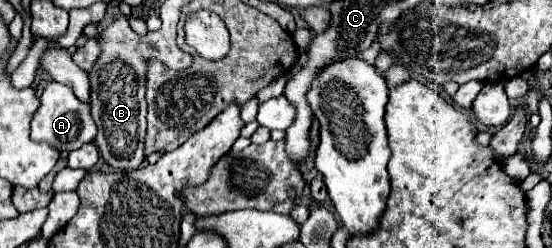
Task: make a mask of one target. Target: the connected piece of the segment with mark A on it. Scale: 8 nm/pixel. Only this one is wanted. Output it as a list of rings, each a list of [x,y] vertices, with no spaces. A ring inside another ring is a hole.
[[[50,82],[40,96],[40,108],[34,112],[30,138],[34,138],[34,142],[46,142],[58,152],[72,152],[78,150],[82,144],[92,142],[94,136],[96,124],[90,116],[90,106],[80,102],[68,86],[60,82]]]

